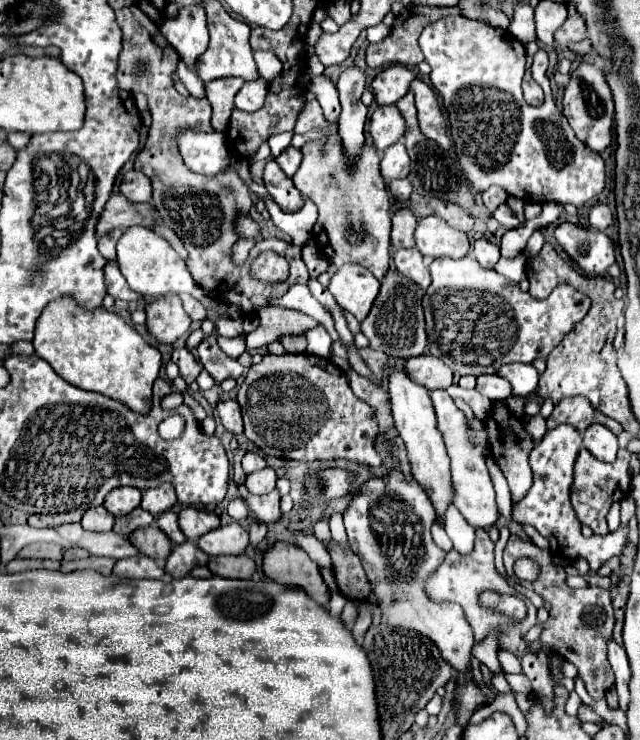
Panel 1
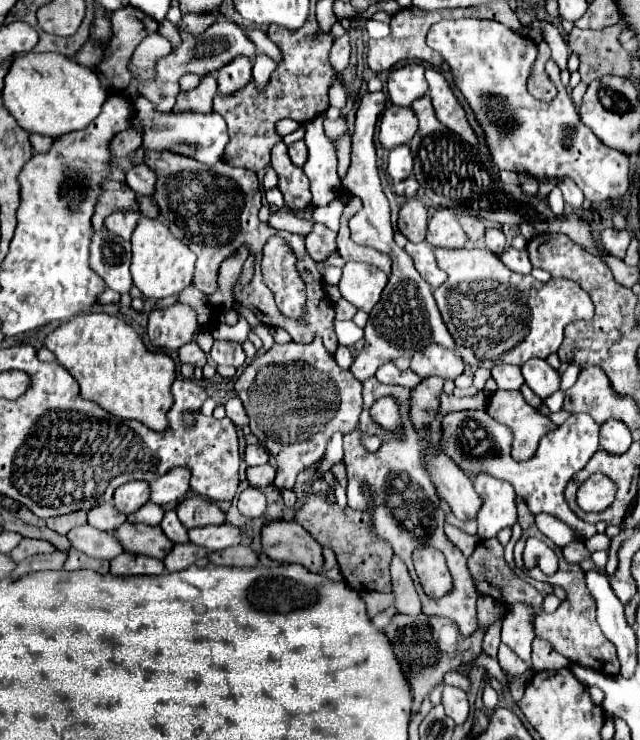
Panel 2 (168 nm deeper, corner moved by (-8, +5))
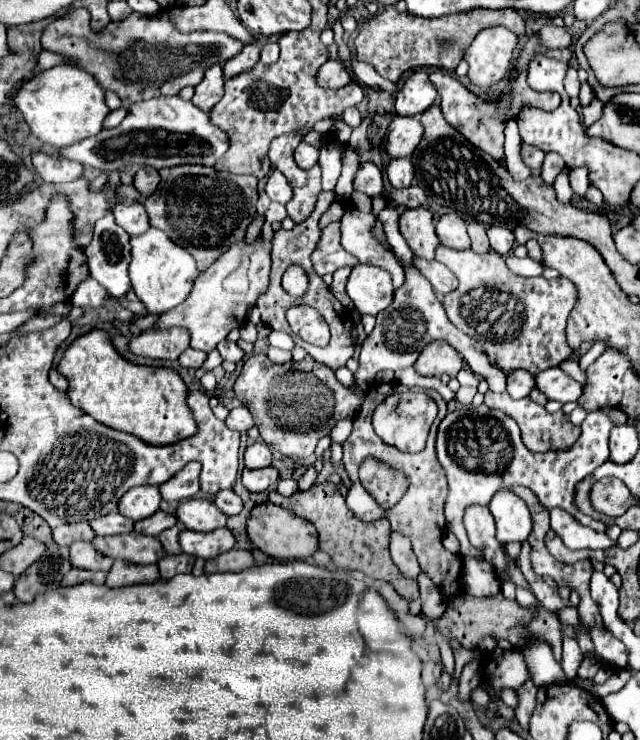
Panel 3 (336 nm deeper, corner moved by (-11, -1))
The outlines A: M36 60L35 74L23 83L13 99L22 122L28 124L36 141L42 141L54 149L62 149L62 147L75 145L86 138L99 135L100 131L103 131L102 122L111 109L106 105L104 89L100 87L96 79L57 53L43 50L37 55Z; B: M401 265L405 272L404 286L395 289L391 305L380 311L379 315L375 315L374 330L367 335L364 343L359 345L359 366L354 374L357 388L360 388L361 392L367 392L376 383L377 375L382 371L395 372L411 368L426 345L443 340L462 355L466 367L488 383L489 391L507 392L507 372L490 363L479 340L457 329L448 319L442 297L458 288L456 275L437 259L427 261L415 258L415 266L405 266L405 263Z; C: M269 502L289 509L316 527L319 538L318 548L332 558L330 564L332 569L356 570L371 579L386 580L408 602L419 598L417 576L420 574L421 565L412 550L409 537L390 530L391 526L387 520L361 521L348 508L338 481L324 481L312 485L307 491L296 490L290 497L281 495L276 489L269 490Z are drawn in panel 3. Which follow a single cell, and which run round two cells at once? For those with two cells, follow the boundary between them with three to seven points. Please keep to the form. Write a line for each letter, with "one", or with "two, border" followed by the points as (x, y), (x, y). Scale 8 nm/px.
A: two, border (70, 64), (63, 61), (50, 68), (36, 71)
B: two, border (415, 266), (432, 289), (441, 297)
C: two, border (390, 530), (388, 532), (388, 551), (391, 560), (404, 574), (416, 578)

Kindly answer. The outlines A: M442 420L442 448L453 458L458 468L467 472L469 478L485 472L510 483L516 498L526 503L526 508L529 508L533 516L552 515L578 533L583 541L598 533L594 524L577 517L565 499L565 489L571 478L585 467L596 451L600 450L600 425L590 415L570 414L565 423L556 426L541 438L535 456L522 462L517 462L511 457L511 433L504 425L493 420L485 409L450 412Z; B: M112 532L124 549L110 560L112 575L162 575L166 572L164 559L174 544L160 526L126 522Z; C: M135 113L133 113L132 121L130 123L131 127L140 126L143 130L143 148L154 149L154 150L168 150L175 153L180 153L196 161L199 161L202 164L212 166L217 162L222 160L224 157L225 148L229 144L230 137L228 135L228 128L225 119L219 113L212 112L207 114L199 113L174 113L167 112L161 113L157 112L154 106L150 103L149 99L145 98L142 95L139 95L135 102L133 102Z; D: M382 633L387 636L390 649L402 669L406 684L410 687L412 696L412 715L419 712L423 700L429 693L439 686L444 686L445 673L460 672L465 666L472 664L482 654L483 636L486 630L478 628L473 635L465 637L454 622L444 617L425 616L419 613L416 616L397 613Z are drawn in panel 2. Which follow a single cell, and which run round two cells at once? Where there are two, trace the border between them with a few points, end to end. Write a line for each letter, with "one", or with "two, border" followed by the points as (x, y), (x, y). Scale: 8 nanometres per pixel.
A: one
B: two, border (124, 551), (128, 550), (163, 560)
C: one
D: one

